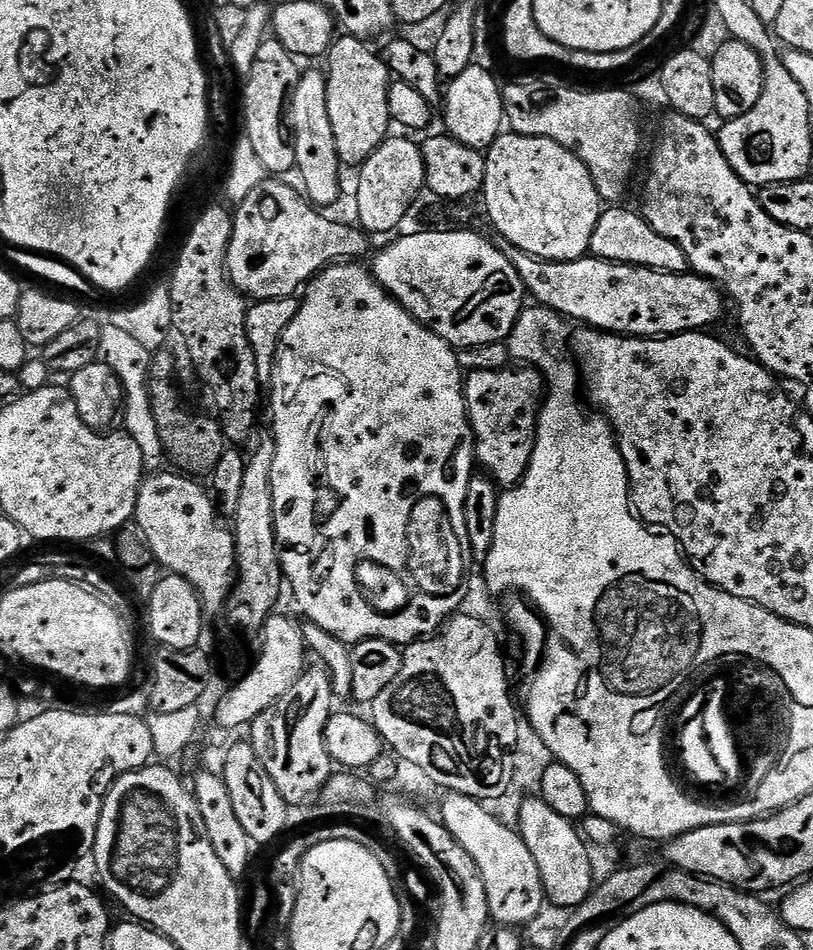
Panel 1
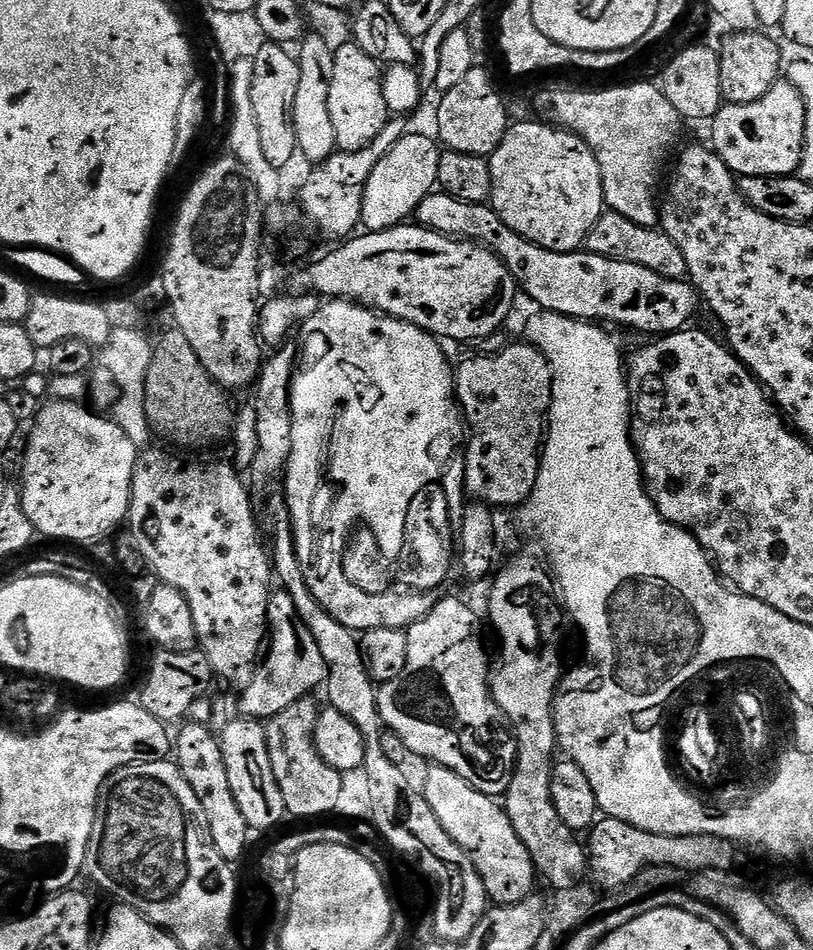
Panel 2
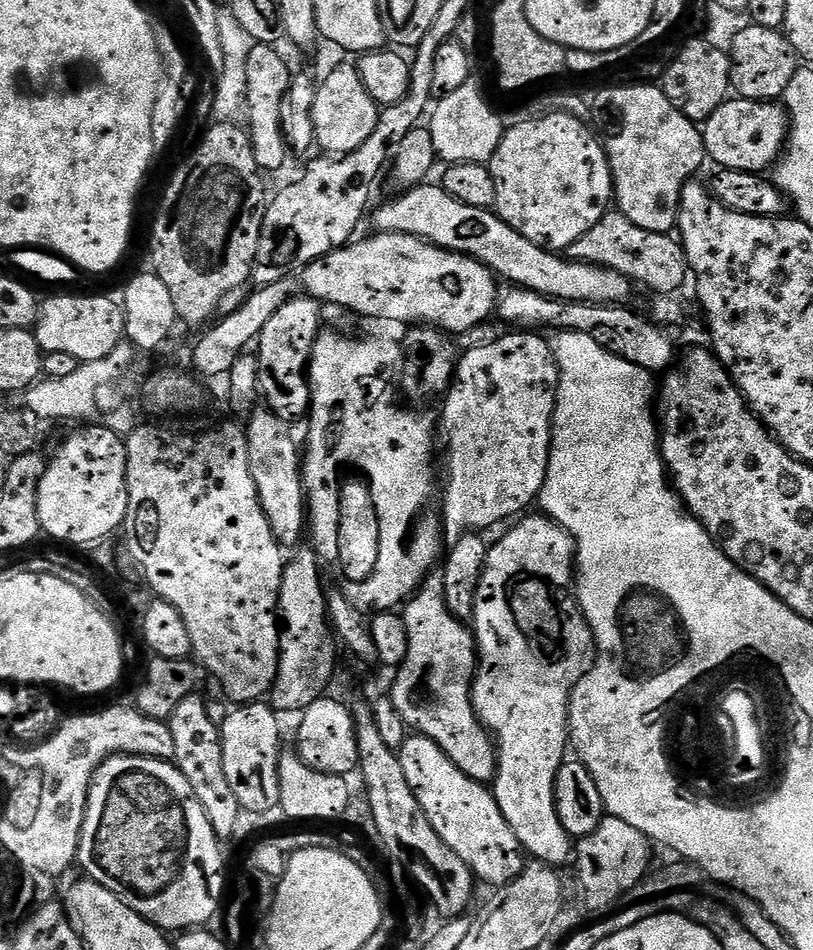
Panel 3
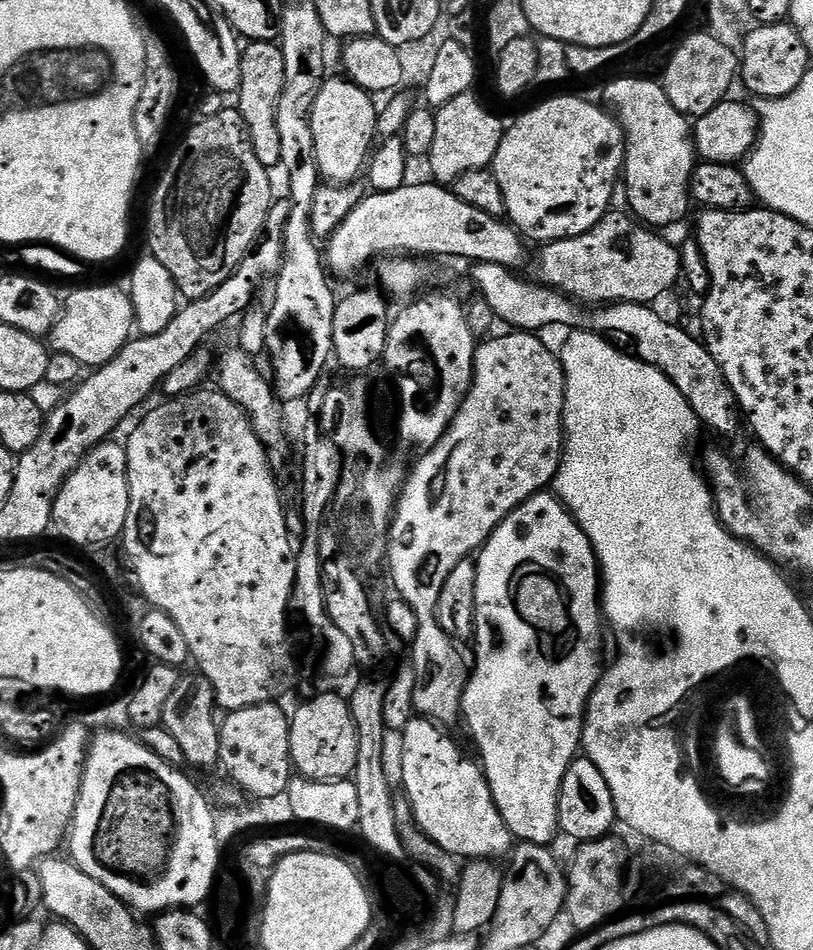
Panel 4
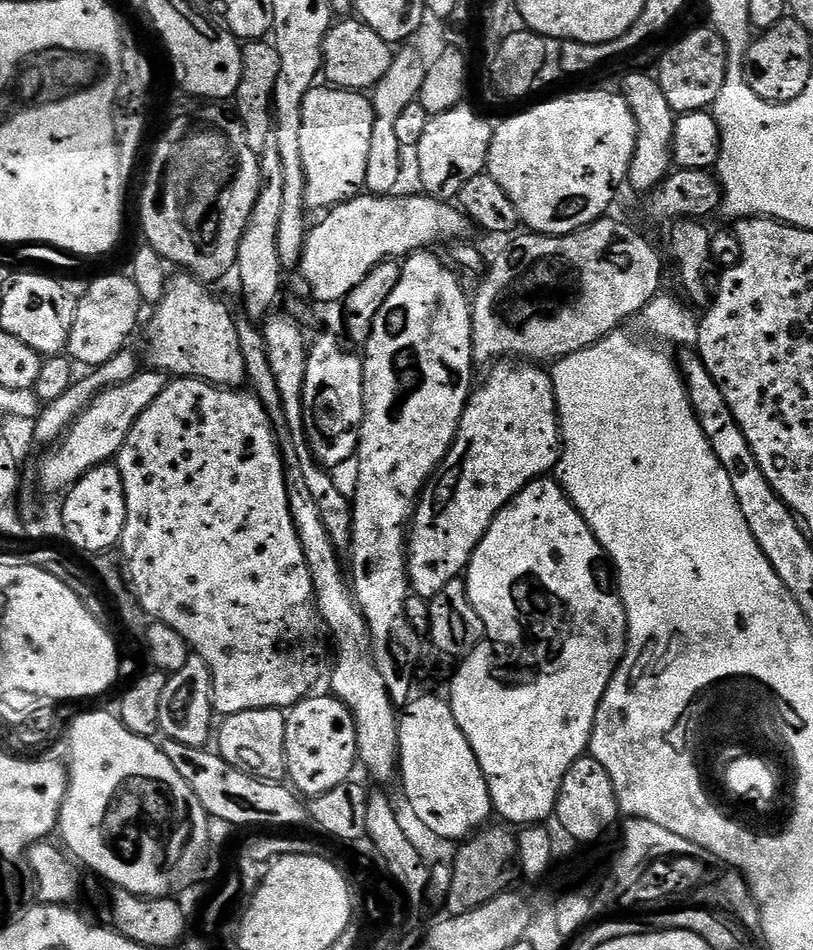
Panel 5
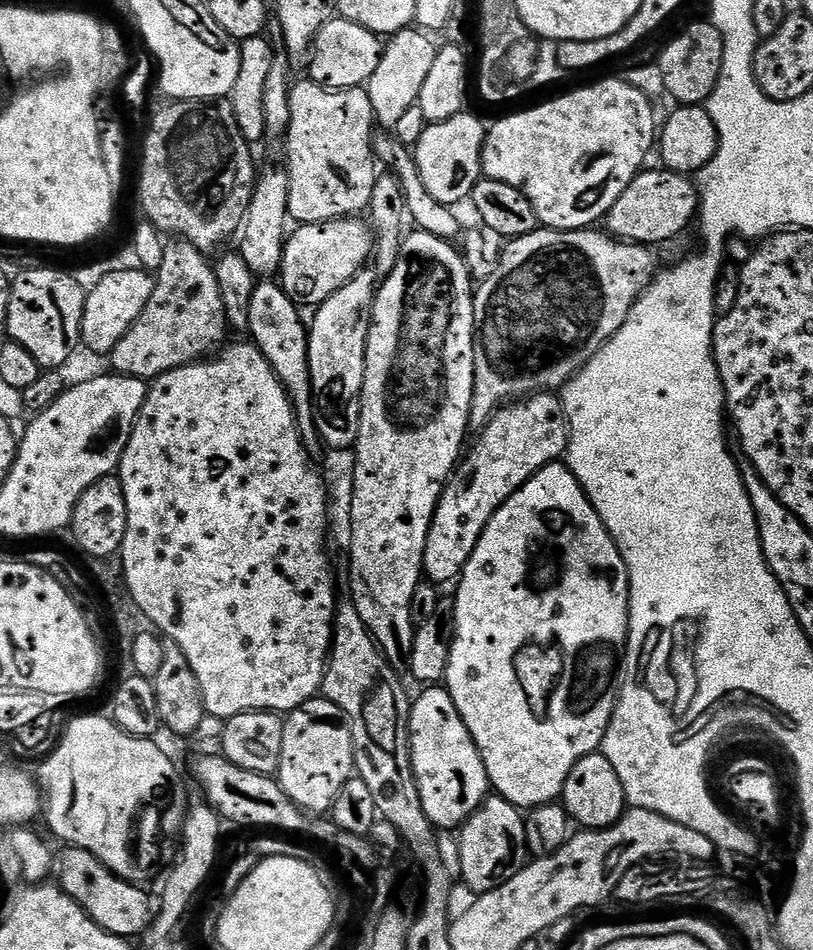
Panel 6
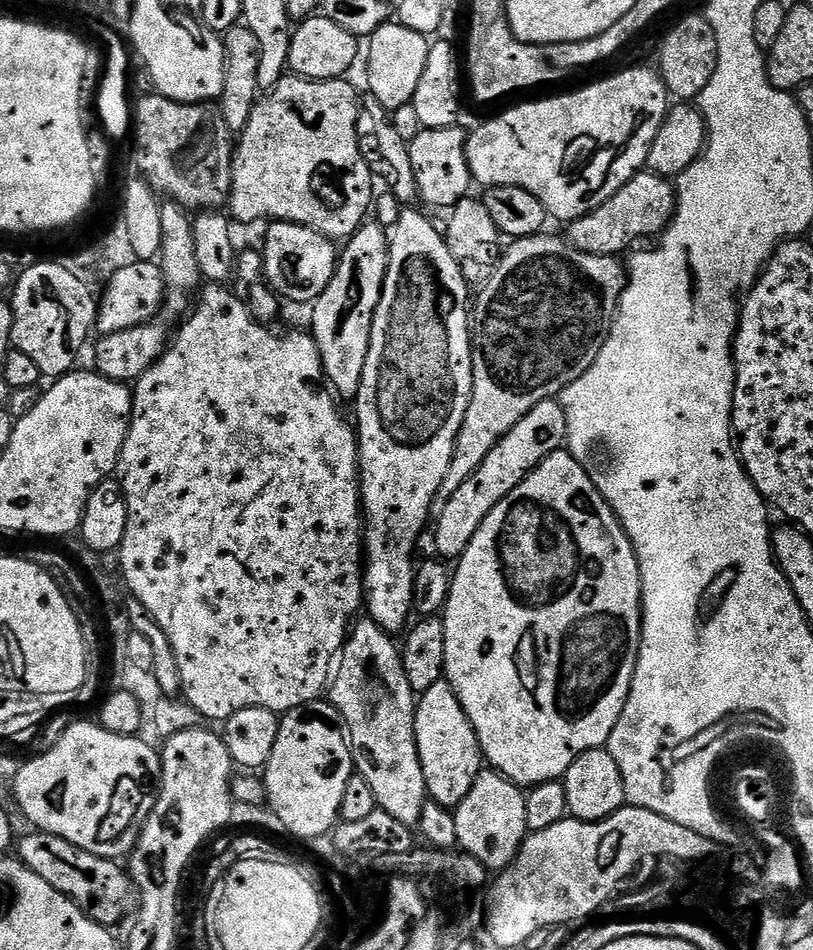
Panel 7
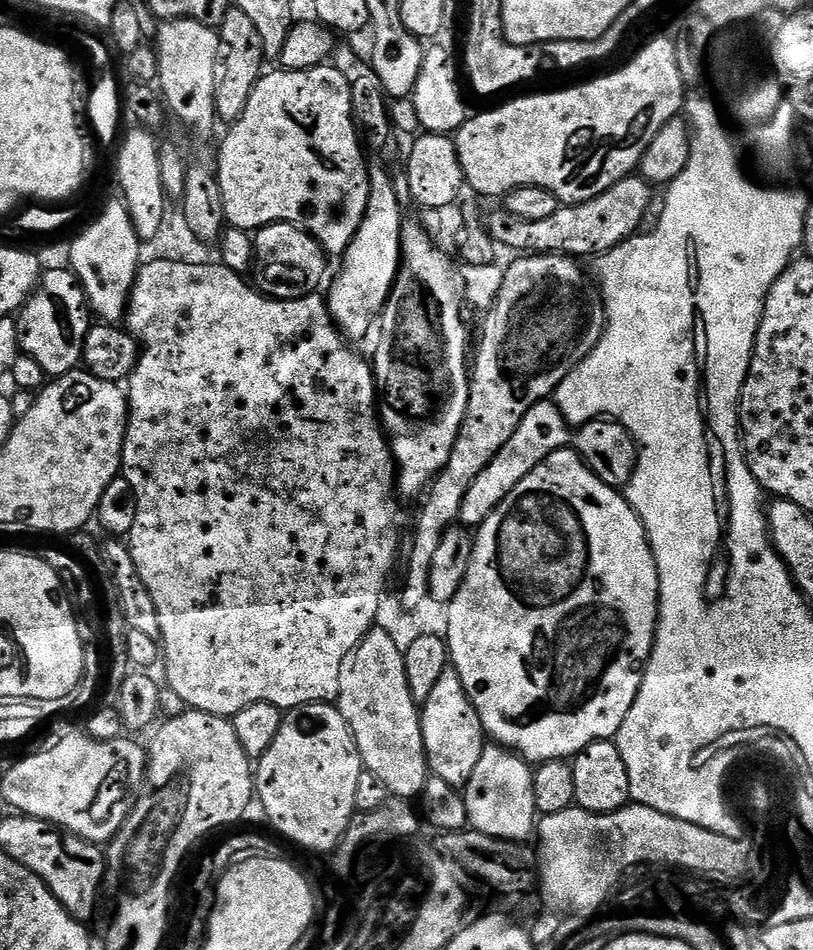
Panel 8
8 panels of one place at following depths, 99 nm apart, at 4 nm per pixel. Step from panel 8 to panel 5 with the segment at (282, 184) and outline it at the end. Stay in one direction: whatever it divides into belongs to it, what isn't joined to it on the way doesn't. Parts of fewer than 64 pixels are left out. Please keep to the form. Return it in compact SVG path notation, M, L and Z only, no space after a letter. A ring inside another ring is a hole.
M317 86L306 94L306 102L302 102L302 164L306 170L306 205L309 209L334 208L365 191L366 162L370 159L375 117L371 99L363 91Z

